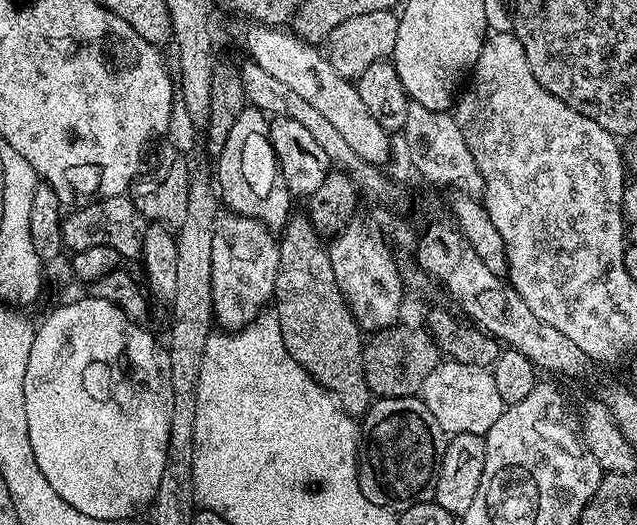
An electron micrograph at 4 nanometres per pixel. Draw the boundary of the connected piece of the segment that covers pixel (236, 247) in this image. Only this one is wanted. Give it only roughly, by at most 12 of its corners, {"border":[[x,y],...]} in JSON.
{"border":[[224,209],[213,232],[211,312],[241,330],[275,296],[279,243]]}

